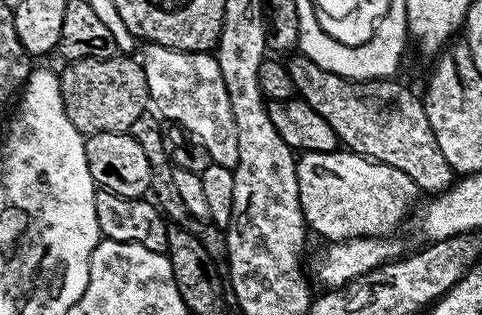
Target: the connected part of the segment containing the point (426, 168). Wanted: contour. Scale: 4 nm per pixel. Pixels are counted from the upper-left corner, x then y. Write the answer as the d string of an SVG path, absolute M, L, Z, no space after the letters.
M302 53L293 54L287 64L297 94L322 114L347 150L401 169L414 181L417 190L428 195L447 191L455 182L455 171L438 148L424 102L417 92L393 78L344 78L322 69Z

